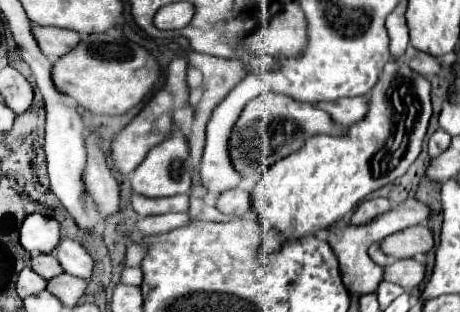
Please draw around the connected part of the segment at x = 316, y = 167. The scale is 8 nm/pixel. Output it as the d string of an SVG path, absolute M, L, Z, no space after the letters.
M390 58L382 68L380 80L376 82L374 90L366 94L366 102L370 102L370 106L362 122L348 126L340 136L314 134L314 138L308 138L302 144L302 150L296 150L294 154L288 154L286 158L274 162L274 166L266 170L252 192L252 204L258 212L260 224L266 228L264 250L278 250L278 246L282 246L286 238L302 238L318 230L328 230L348 212L352 212L356 204L362 202L370 192L400 178L420 154L422 140L432 116L430 88L432 84L422 74L410 70L404 60Z

